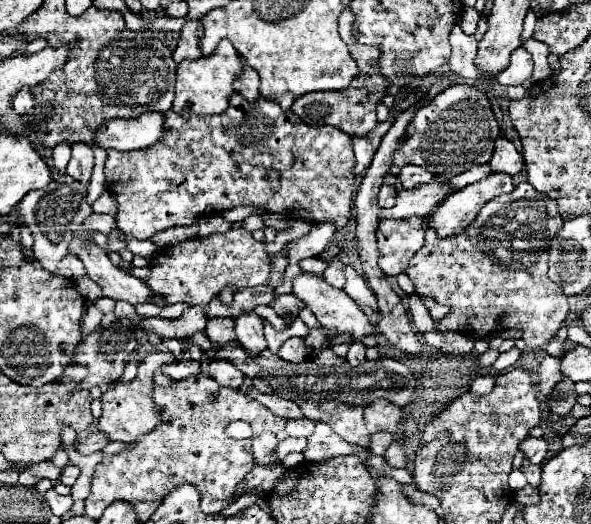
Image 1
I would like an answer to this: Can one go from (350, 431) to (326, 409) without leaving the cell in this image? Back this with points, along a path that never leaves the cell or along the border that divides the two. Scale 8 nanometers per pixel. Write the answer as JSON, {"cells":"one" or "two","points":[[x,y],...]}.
{"cells":"one","points":[[346,420]]}

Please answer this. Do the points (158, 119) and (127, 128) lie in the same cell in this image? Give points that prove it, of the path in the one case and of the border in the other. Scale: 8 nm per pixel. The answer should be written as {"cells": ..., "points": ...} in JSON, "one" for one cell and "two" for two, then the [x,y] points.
{"cells":"one","points":[[143,131]]}

